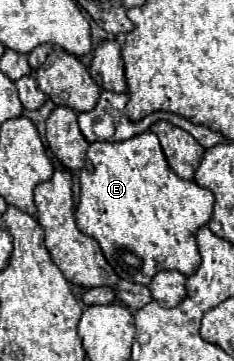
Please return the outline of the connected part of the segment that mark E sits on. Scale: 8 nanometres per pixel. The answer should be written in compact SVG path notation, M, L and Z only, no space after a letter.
M144 131L126 141L94 141L88 147L88 159L92 161L94 171L80 171L80 203L76 209L76 225L84 235L98 241L116 275L130 283L148 285L158 273L158 263L164 261L168 261L168 271L174 269L184 275L192 275L202 261L196 247L196 231L210 221L214 195L194 181L180 179L168 167L160 141L152 131Z

